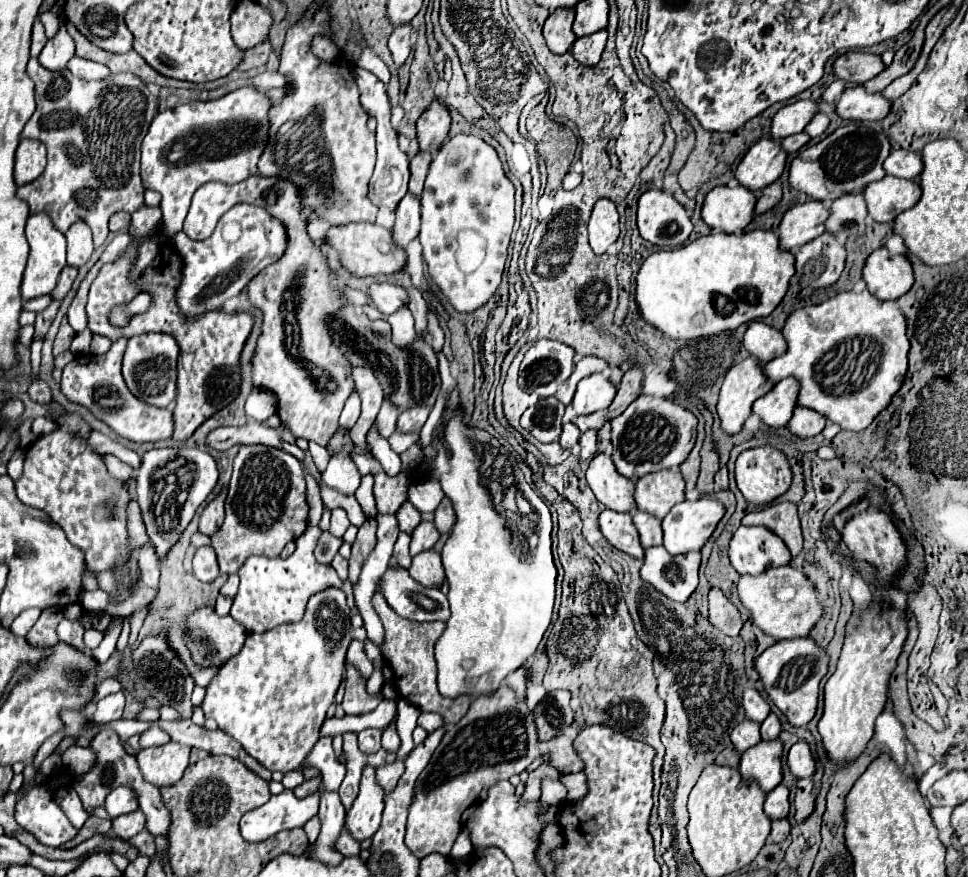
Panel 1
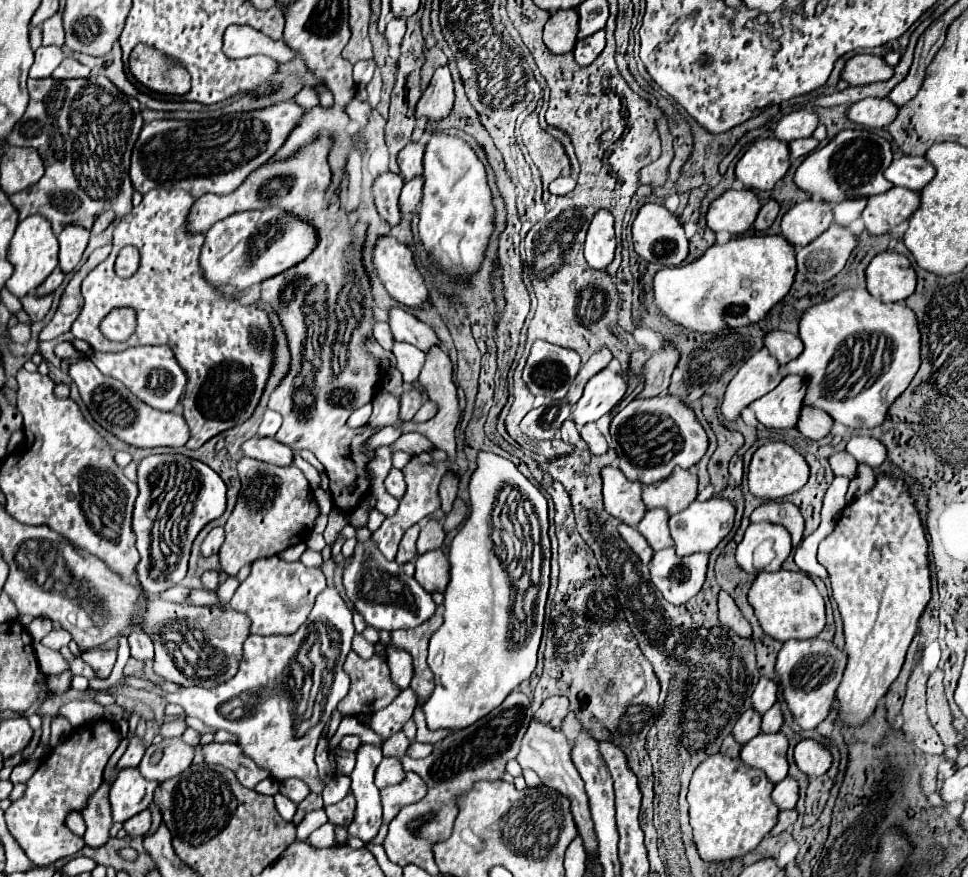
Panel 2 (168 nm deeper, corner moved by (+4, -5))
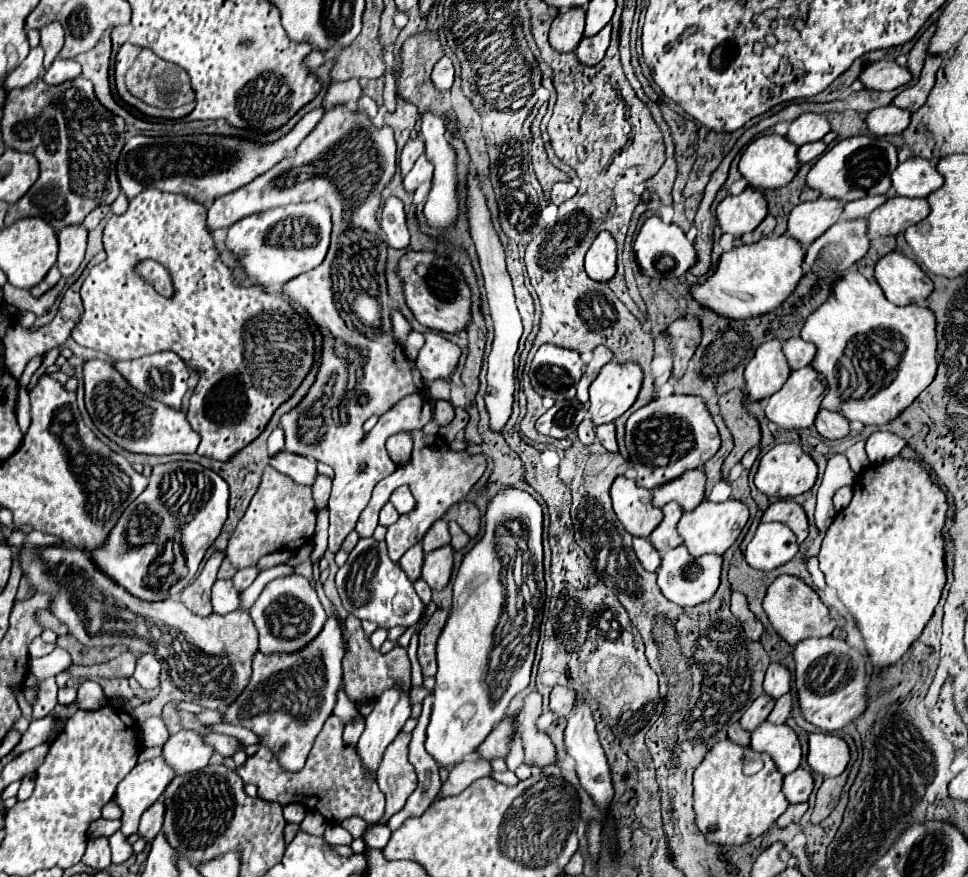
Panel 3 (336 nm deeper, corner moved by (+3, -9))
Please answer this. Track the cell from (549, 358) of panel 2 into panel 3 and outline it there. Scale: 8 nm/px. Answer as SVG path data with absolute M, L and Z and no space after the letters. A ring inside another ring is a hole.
M541 345L529 369L533 389L541 397L551 397L555 401L573 399L581 375L583 363L579 353L555 345Z

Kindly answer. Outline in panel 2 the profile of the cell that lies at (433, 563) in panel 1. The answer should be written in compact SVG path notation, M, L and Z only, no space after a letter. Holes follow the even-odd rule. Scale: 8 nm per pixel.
M442 549L418 555L414 577L428 593L436 593L436 591L442 593L450 579L450 561L442 553Z

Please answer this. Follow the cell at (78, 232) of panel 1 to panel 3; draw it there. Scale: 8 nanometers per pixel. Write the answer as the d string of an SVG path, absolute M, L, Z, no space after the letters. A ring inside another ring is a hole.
M83 225L67 227L59 231L59 259L57 267L63 277L71 277L85 257L87 245L87 229Z

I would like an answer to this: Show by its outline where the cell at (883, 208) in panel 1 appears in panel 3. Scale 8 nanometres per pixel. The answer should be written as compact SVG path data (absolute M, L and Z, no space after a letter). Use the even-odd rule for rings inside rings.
M895 195L867 217L867 235L869 237L899 235L907 227L925 219L927 215L929 215L927 199Z

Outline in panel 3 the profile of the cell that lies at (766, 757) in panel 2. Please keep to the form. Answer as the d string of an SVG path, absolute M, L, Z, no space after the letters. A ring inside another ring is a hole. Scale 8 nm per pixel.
M761 723L759 729L751 733L751 749L757 753L767 753L775 761L781 775L789 775L799 767L801 747L797 735L787 725Z

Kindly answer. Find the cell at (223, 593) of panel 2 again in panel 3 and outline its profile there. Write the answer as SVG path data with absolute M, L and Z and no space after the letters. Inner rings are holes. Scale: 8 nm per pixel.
M249 567L249 569L243 569L243 571L237 571L235 577L233 577L233 587L239 589L239 591L245 591L245 589L253 583L255 573L257 573L255 567Z

